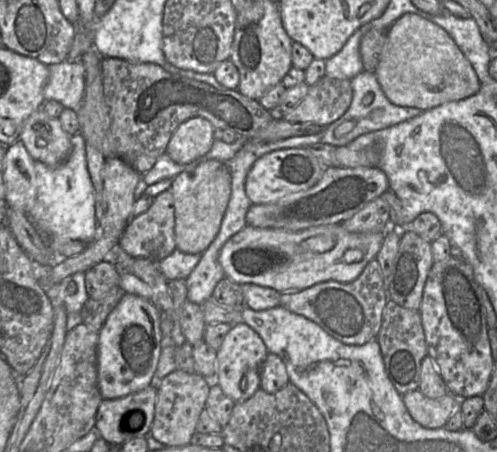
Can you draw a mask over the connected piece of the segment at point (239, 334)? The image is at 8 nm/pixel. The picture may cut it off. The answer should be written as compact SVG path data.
M243 321L235 322L216 351L215 382L235 403L250 398L260 388L260 366L268 353L263 340L251 327Z

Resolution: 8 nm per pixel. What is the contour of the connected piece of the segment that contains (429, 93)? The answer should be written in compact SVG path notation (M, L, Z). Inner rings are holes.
M414 13L403 14L387 30L375 75L391 103L422 111L463 100L480 89L474 68L451 36L437 24Z

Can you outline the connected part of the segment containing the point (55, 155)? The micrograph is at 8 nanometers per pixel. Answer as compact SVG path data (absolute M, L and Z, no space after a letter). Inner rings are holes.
M42 108L25 120L19 135L30 156L49 167L57 167L68 158L70 137L59 119L48 116Z

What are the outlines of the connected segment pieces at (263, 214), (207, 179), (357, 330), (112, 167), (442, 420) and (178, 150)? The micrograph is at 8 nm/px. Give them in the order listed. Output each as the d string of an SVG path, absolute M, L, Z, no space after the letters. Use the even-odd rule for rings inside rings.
M326 167L321 179L311 188L288 195L274 203L252 204L247 210L245 221L246 225L256 228L293 232L339 224L353 217L389 188L386 174L377 167Z
M210 159L173 178L174 236L178 250L202 254L217 235L231 194L231 176L225 163Z
M376 259L371 260L352 282L326 281L301 291L286 291L280 295L280 306L313 321L346 345L363 345L377 340L387 301L384 279Z
M108 157L105 158L104 161L102 178L106 213L100 221L100 224L97 224L96 238L91 243L87 244L86 248L81 253L69 258L62 258L53 266L49 271L49 284L60 283L61 280L76 272L85 273L88 269L103 261L111 254L111 249L118 244L123 230L132 218L134 191L141 178L141 174L122 159L118 157Z
M415 390L402 395L402 400L412 419L427 429L445 427L459 408L459 400L450 393L439 399L431 399Z
M201 117L181 123L168 142L166 153L178 164L186 164L205 155L214 142L214 127Z

